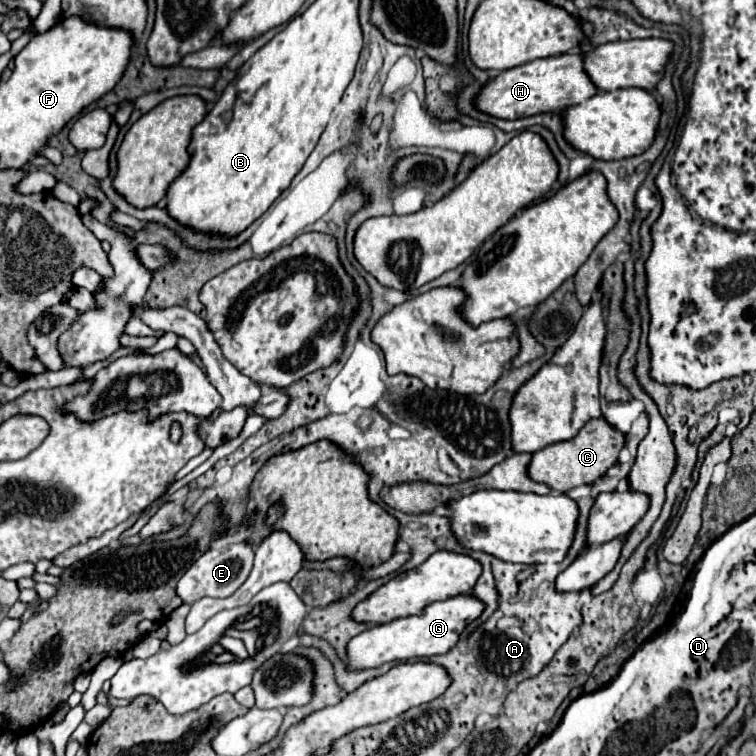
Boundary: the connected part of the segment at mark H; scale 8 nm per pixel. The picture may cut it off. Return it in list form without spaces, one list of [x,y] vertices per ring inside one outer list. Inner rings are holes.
[[[561,54],[503,70],[481,88],[481,92],[475,98],[475,108],[495,118],[517,120],[543,112],[563,112],[569,106],[589,100],[595,92],[597,88],[583,72],[583,56]]]

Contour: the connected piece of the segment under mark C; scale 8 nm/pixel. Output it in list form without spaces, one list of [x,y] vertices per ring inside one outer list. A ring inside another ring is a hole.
[[[595,418],[595,420],[589,420],[575,438],[559,444],[549,444],[547,448],[535,452],[527,466],[527,474],[531,480],[541,482],[551,490],[569,492],[581,484],[593,484],[613,464],[617,464],[617,456],[623,448],[623,442],[625,442],[625,436],[621,432],[613,430],[603,418]]]

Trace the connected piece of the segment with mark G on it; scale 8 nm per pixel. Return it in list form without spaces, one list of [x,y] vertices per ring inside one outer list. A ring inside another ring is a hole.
[[[453,596],[429,604],[419,616],[405,616],[387,624],[369,626],[347,644],[347,670],[365,670],[383,666],[387,662],[407,662],[413,658],[445,654],[457,644],[459,634],[465,630],[465,626],[481,616],[483,608],[483,602],[473,596]]]

